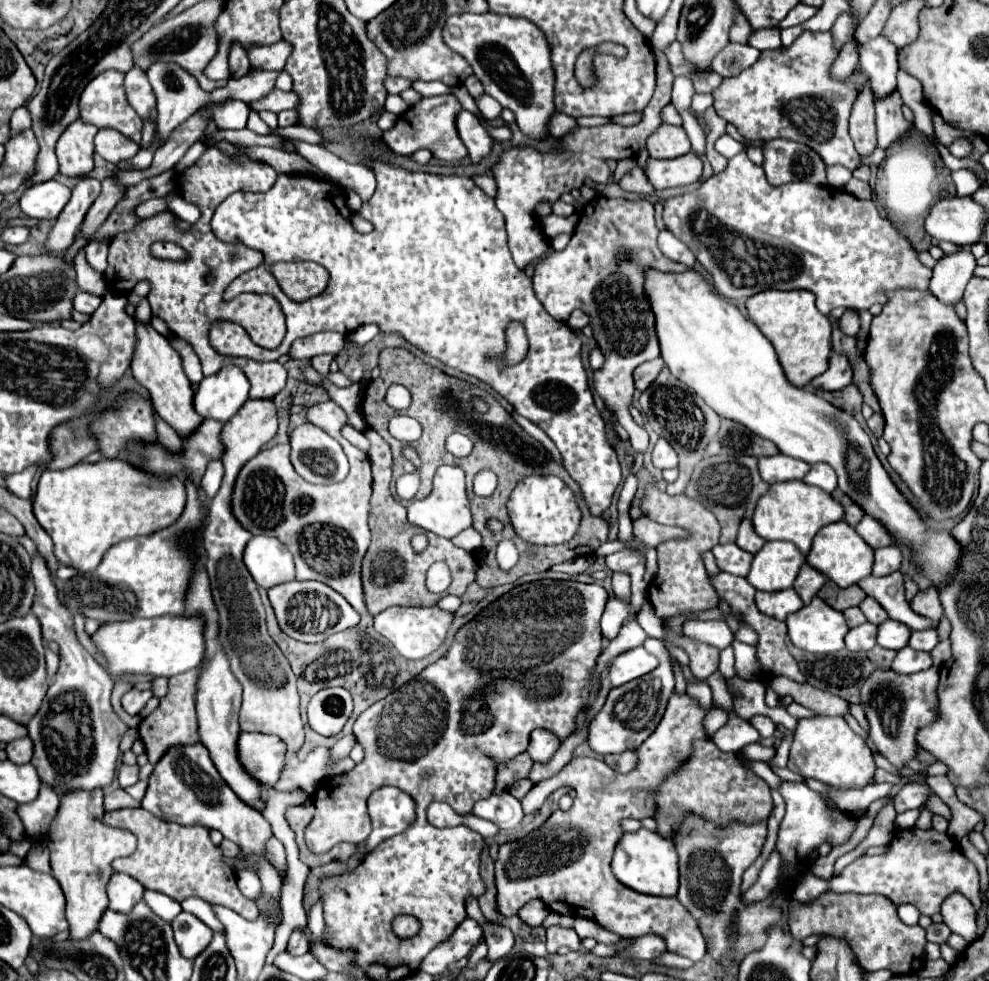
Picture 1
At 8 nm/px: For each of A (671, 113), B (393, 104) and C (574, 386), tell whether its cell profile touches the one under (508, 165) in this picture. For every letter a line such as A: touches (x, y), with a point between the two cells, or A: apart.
A: touches (660, 111)
B: apart
C: touches (506, 237)

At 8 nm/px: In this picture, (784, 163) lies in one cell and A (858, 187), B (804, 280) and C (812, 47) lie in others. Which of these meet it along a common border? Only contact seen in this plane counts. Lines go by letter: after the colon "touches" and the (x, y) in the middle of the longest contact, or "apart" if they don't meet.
A: apart
B: touches (791, 182)
C: touches (803, 143)

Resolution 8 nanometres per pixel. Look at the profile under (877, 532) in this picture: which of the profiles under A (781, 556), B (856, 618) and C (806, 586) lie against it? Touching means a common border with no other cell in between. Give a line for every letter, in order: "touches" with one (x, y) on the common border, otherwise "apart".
A: apart
B: apart
C: apart

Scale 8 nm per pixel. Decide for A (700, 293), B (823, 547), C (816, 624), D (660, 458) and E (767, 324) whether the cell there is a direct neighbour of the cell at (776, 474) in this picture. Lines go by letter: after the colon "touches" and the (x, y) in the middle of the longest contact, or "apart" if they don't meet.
A: touches (796, 458)
B: apart
C: apart
D: apart
E: apart

